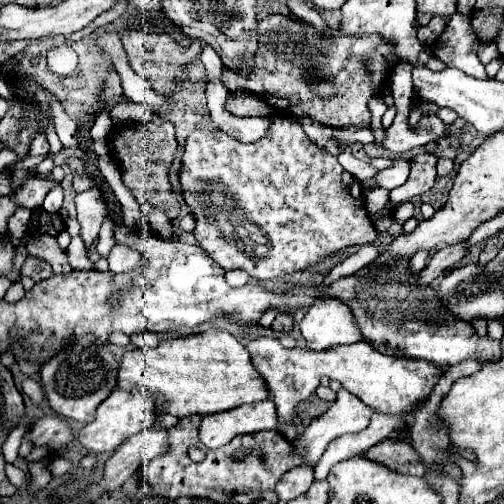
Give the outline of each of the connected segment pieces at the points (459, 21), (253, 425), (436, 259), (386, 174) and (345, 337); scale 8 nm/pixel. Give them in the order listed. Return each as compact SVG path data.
M457 12L435 40L433 54L445 66L455 66L473 78L487 78L485 68L477 58L477 46L479 38L471 28L471 18Z
M263 400L257 404L243 404L233 410L203 416L199 424L199 438L207 448L219 448L239 434L253 434L275 428L275 404L271 400Z
M467 242L453 244L453 246L437 250L431 256L427 268L423 270L423 282L433 282L441 274L445 274L449 268L455 268L467 254L469 254L469 244Z
M399 158L399 160L395 160L395 164L393 164L391 168L381 170L381 172L375 176L375 180L377 180L379 186L383 186L383 188L387 188L387 190L393 190L393 188L405 184L407 176L409 176L409 164Z
M331 298L315 300L299 328L309 350L327 350L329 346L363 340L349 306Z

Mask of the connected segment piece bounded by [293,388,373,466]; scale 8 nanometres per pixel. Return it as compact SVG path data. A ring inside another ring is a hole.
M341 388L337 392L335 404L321 418L315 418L303 436L293 442L293 446L305 458L307 466L315 466L331 440L341 434L355 434L365 430L369 426L371 414L373 410L369 406Z

